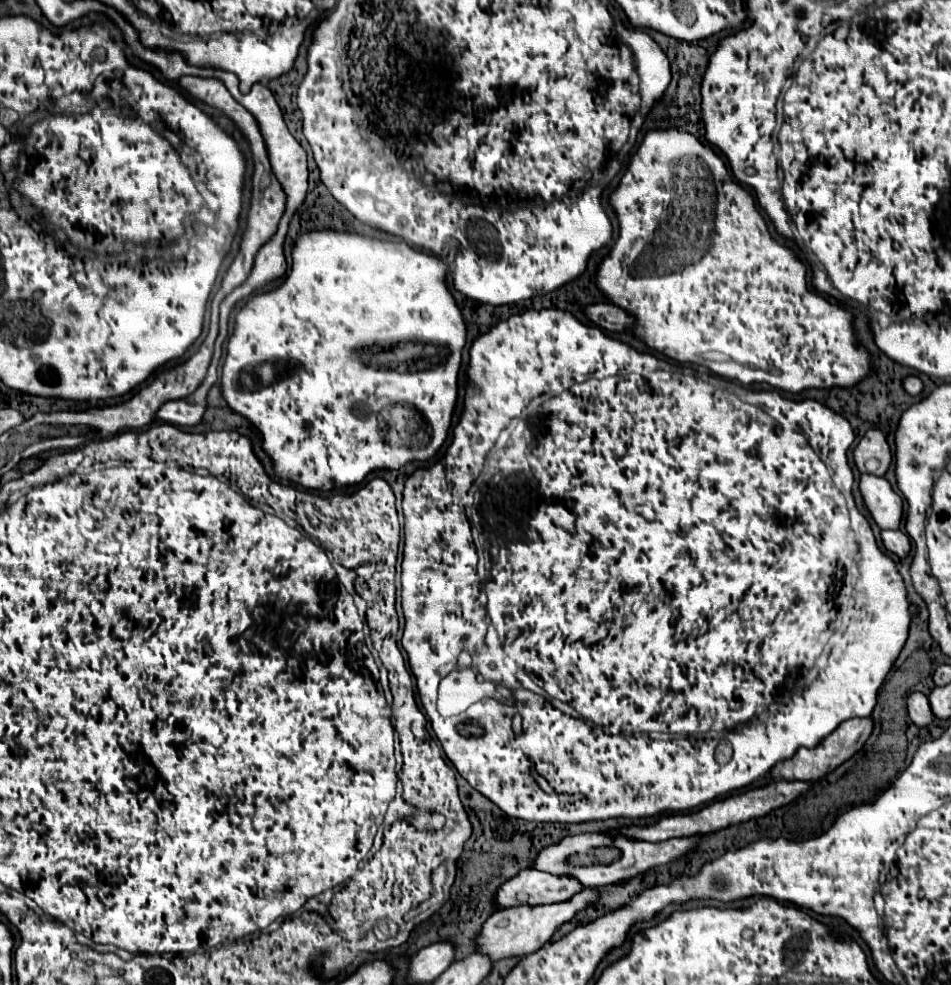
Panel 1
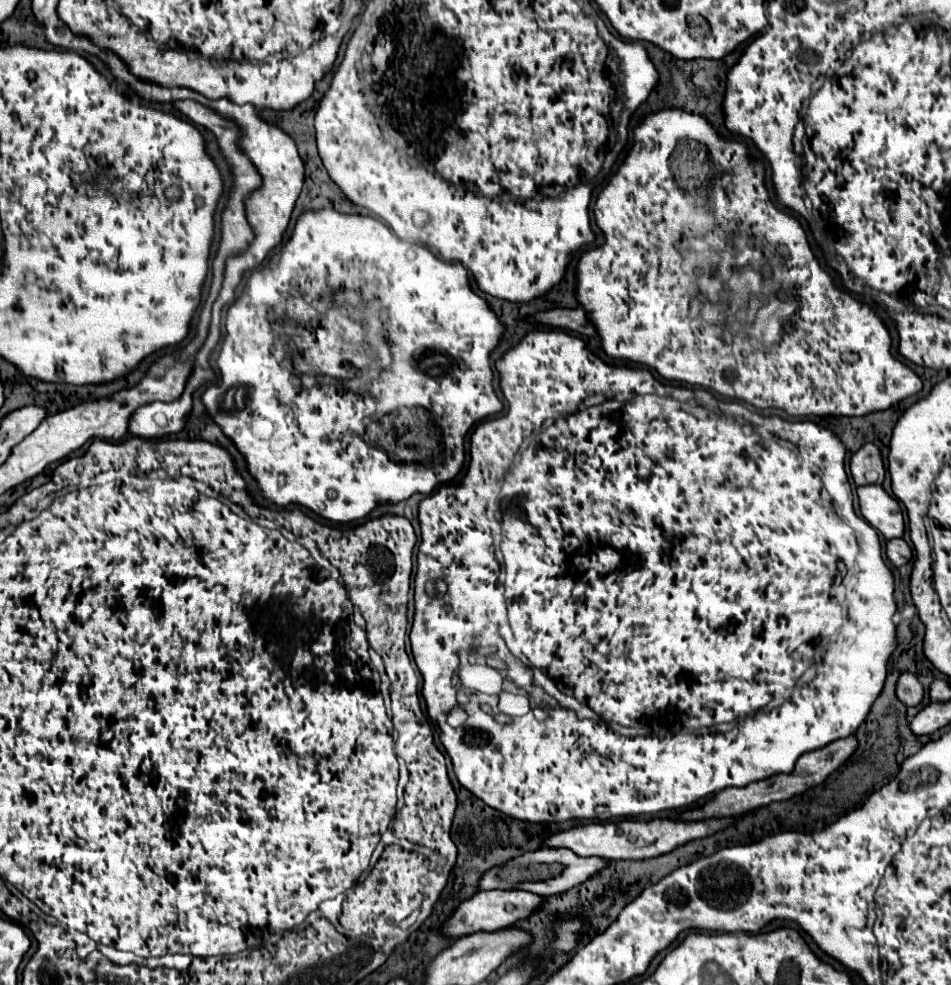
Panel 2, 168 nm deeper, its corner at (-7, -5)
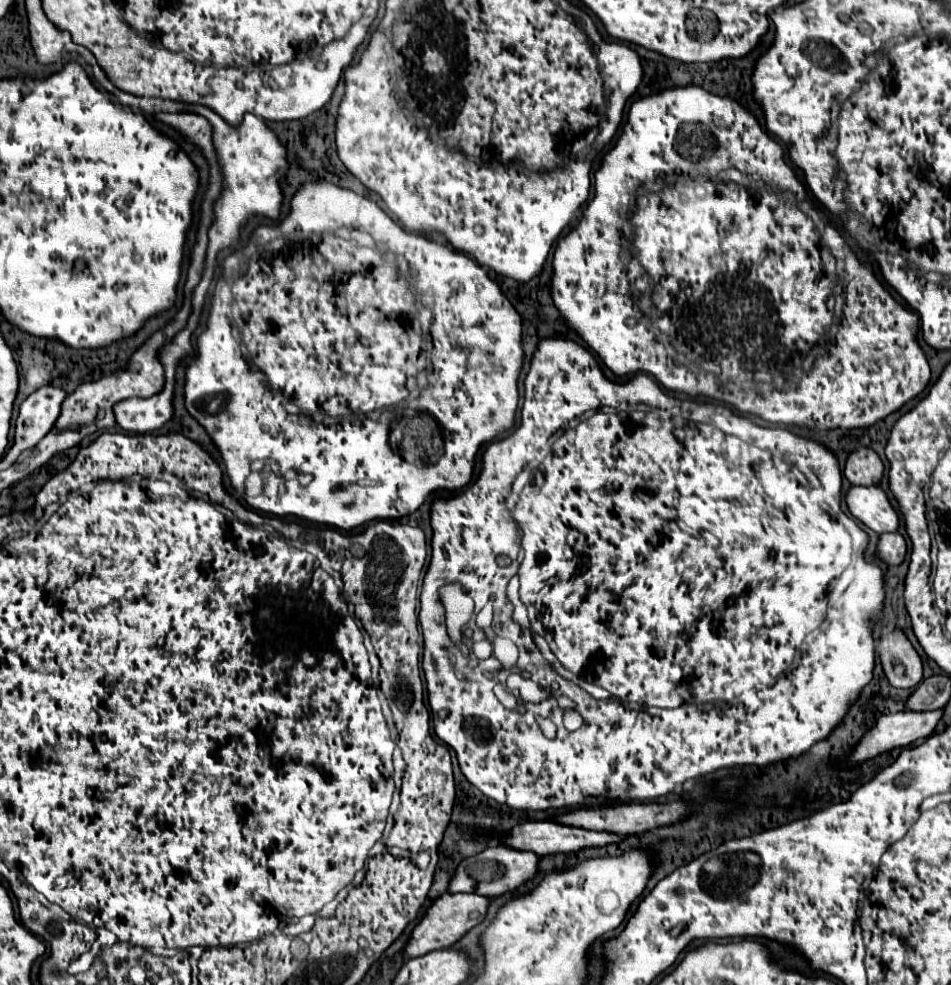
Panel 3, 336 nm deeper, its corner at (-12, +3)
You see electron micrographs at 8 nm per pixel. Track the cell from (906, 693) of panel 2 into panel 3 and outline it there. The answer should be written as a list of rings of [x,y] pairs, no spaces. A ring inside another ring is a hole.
[[[895,629],[891,633],[883,633],[877,649],[885,675],[893,687],[913,689],[919,685],[923,679],[921,657],[903,631]]]

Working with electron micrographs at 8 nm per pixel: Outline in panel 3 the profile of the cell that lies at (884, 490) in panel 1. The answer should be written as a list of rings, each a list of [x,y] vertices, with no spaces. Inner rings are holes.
[[[879,485],[851,487],[845,501],[851,517],[869,529],[877,533],[891,533],[899,529],[899,515]]]

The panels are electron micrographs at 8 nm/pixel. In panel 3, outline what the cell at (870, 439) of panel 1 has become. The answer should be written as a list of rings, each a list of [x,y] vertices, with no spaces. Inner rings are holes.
[[[871,447],[853,451],[845,465],[845,477],[853,485],[877,485],[885,473],[881,457]]]

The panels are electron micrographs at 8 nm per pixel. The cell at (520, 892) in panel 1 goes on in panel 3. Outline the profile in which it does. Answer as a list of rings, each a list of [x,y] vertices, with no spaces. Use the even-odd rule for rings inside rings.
[[[445,893],[441,895],[425,913],[425,917],[417,923],[417,927],[411,933],[411,941],[405,949],[407,957],[419,957],[425,955],[433,949],[445,949],[455,945],[469,929],[473,929],[475,925],[479,925],[485,915],[487,909],[491,905],[493,897],[485,897],[485,895],[473,895],[473,893]]]

